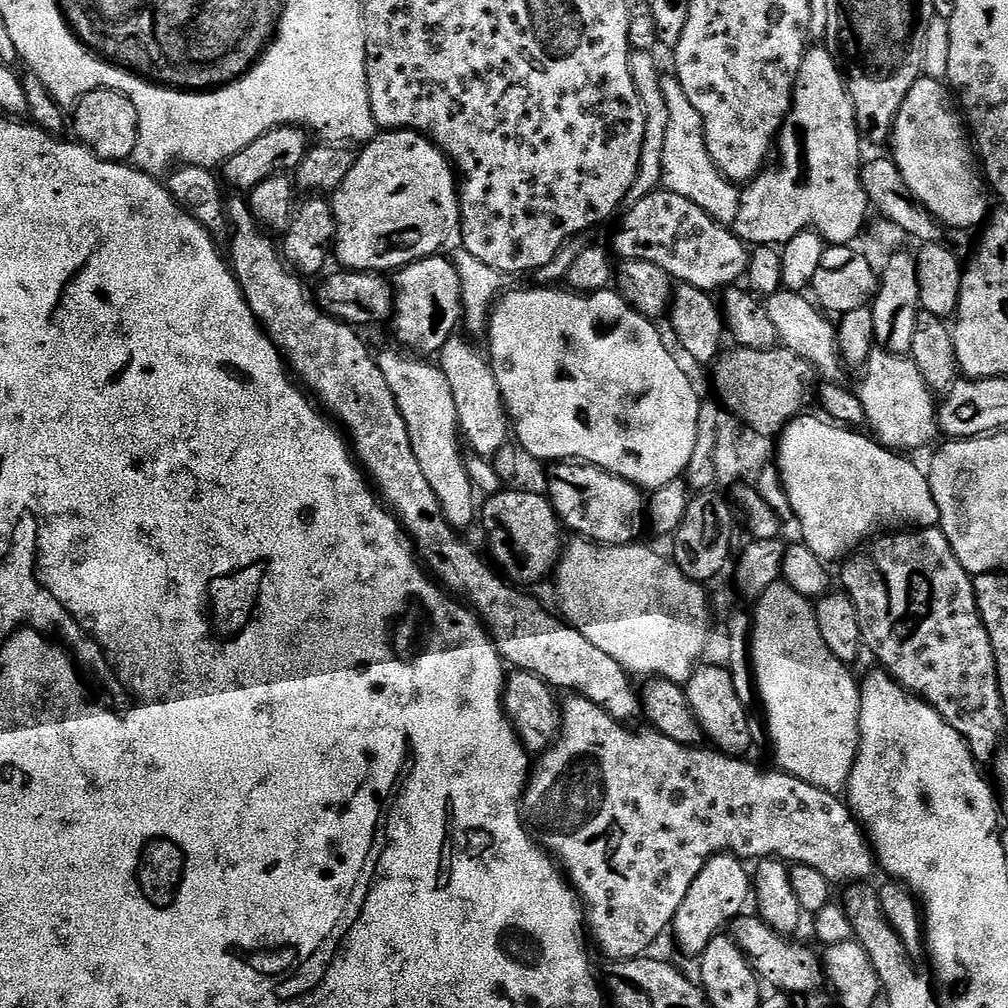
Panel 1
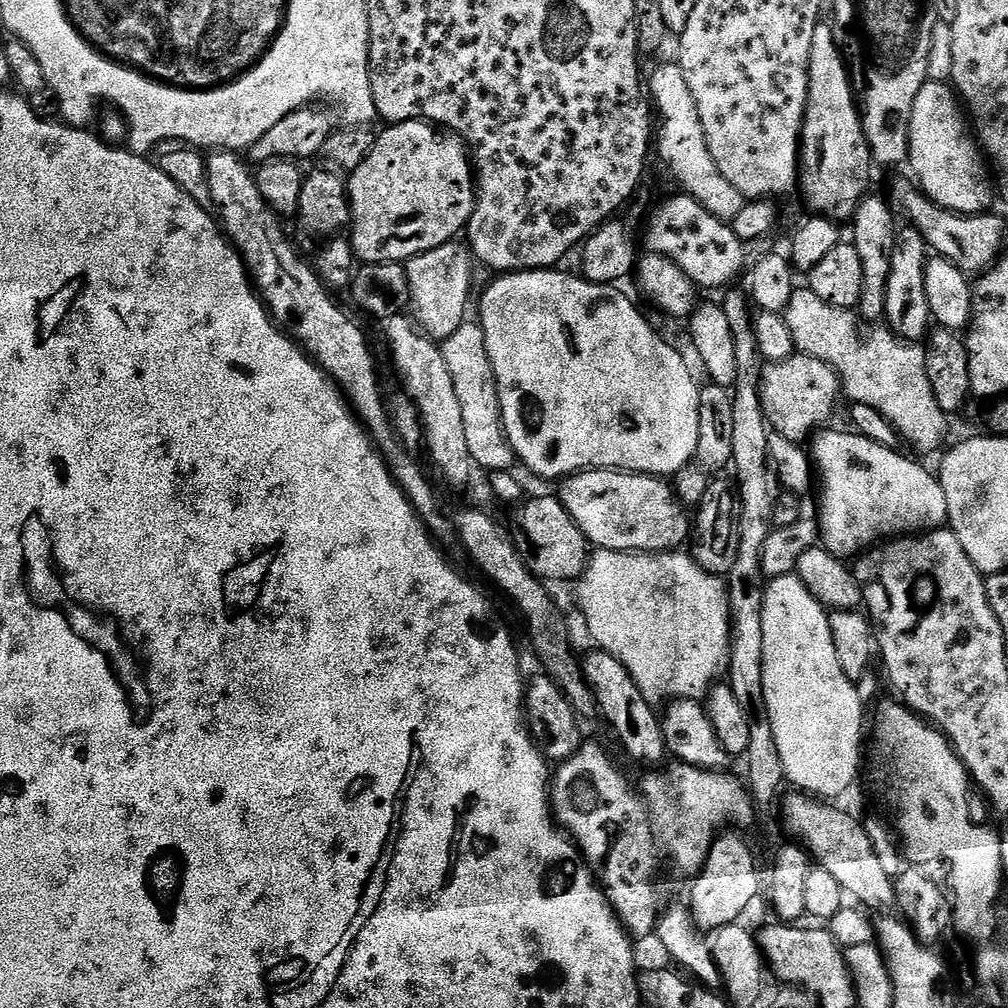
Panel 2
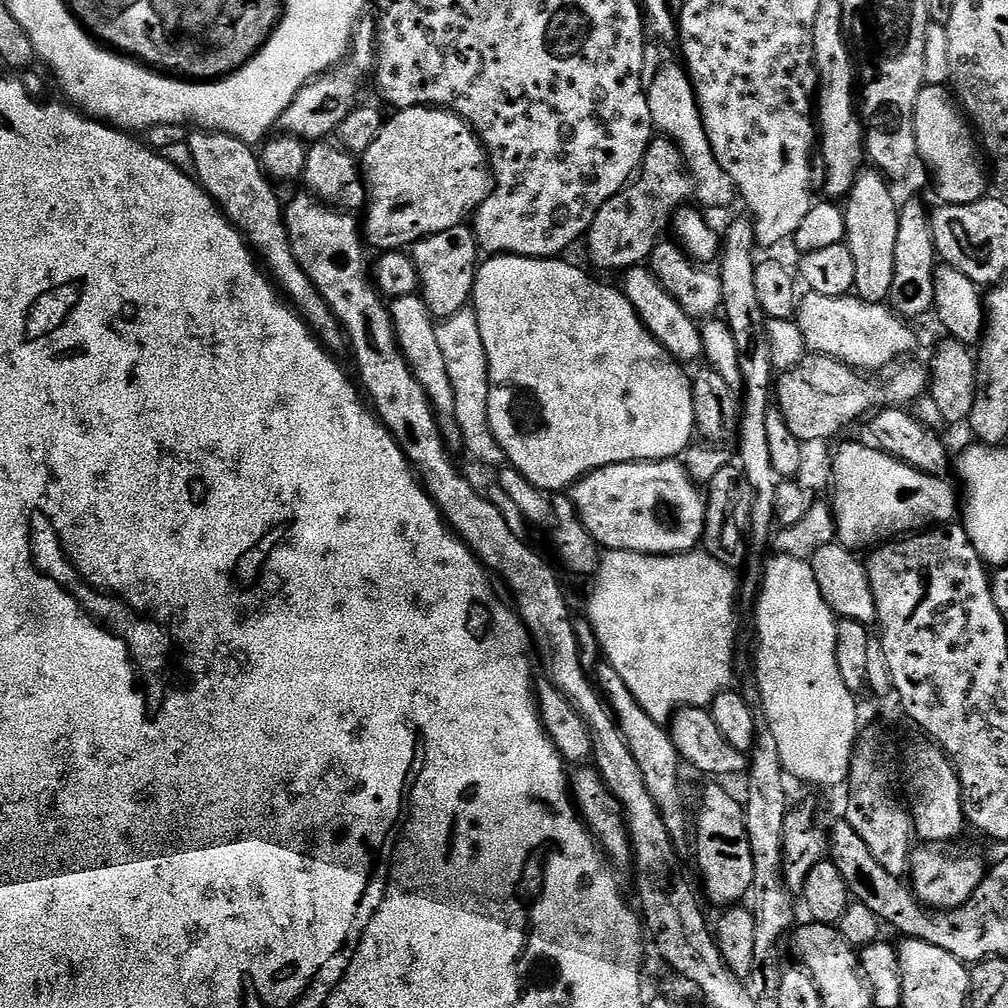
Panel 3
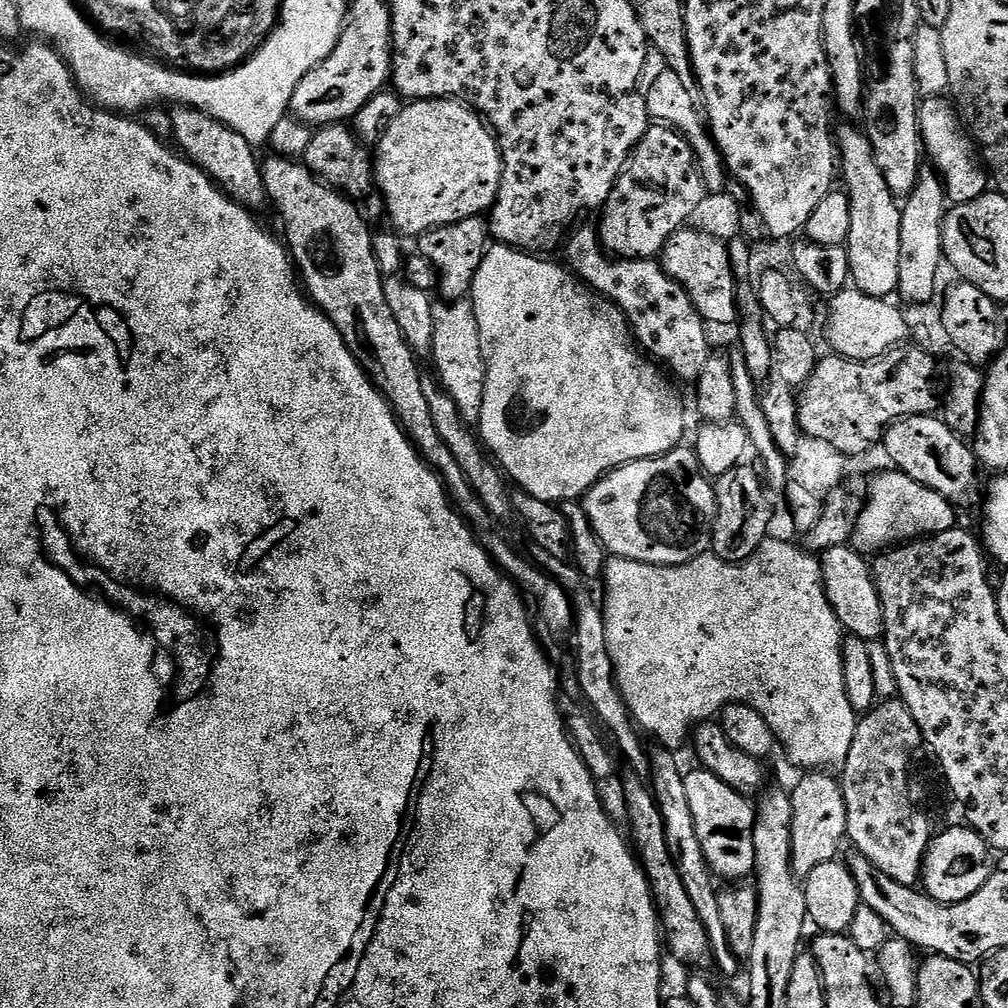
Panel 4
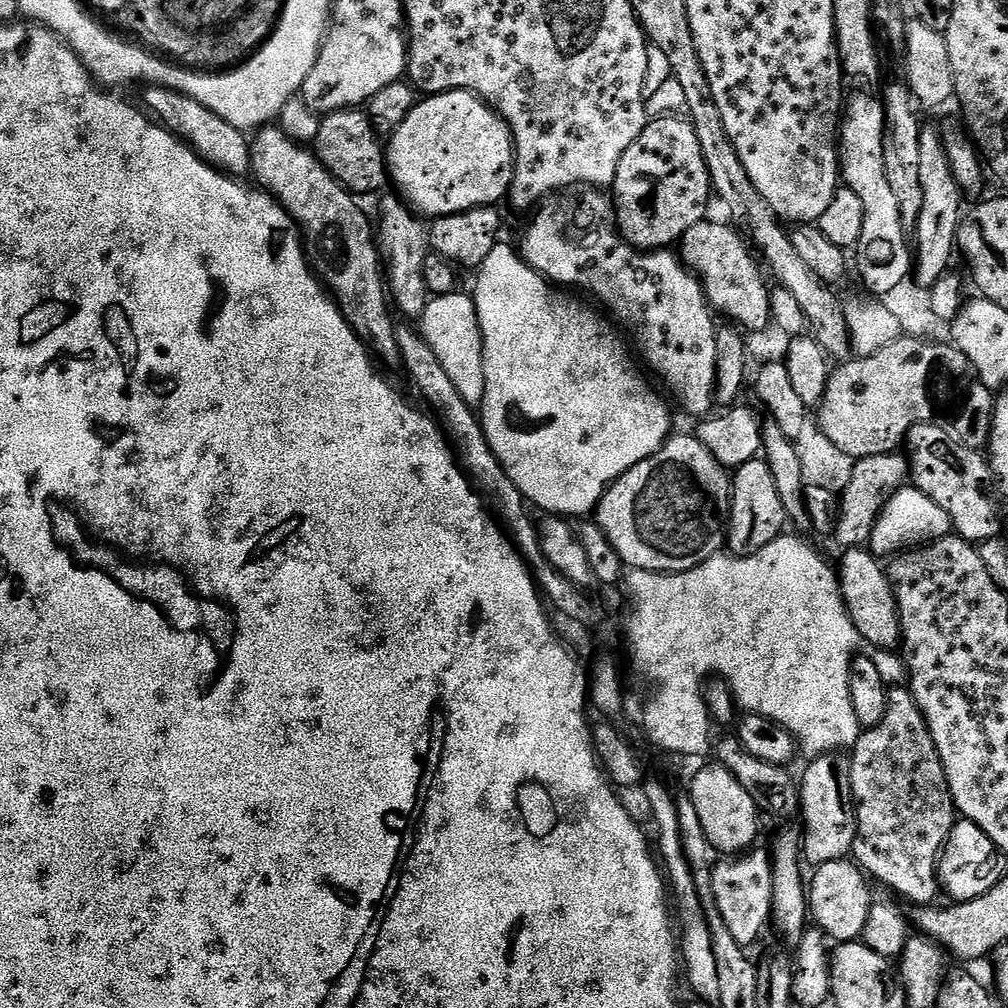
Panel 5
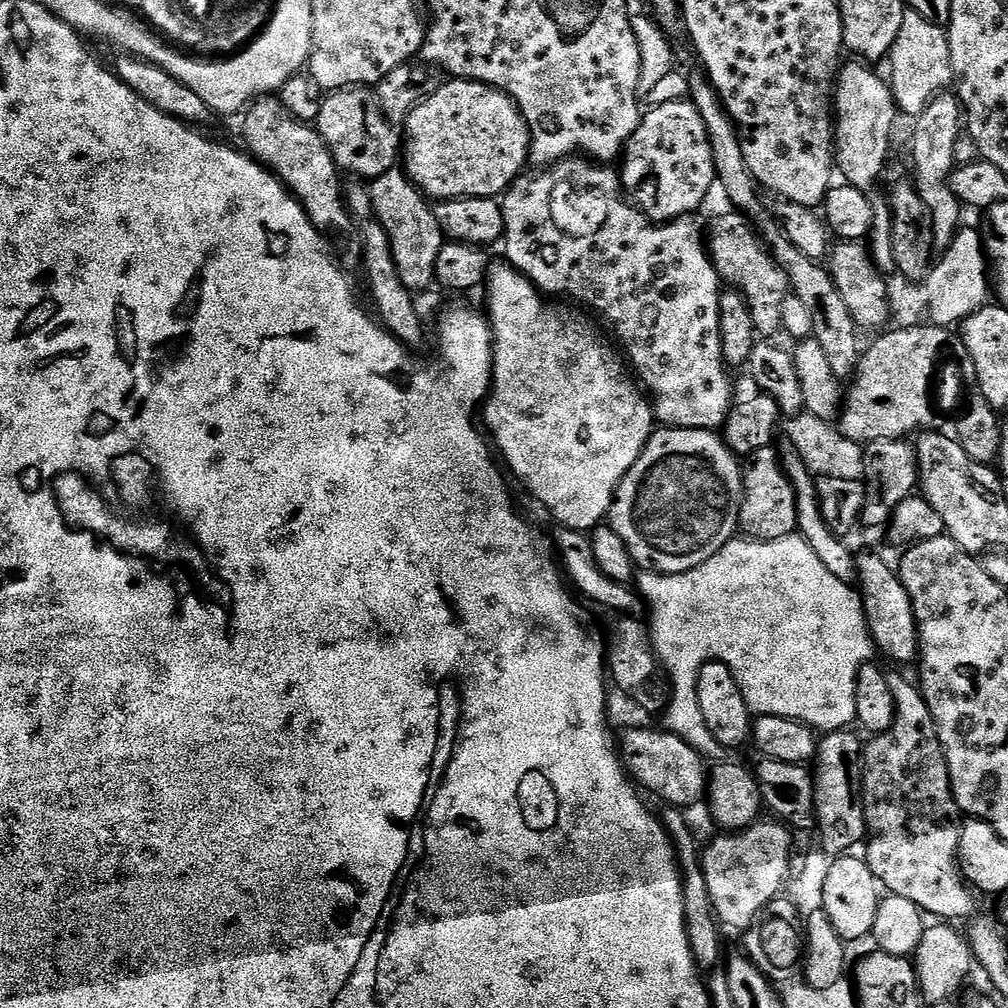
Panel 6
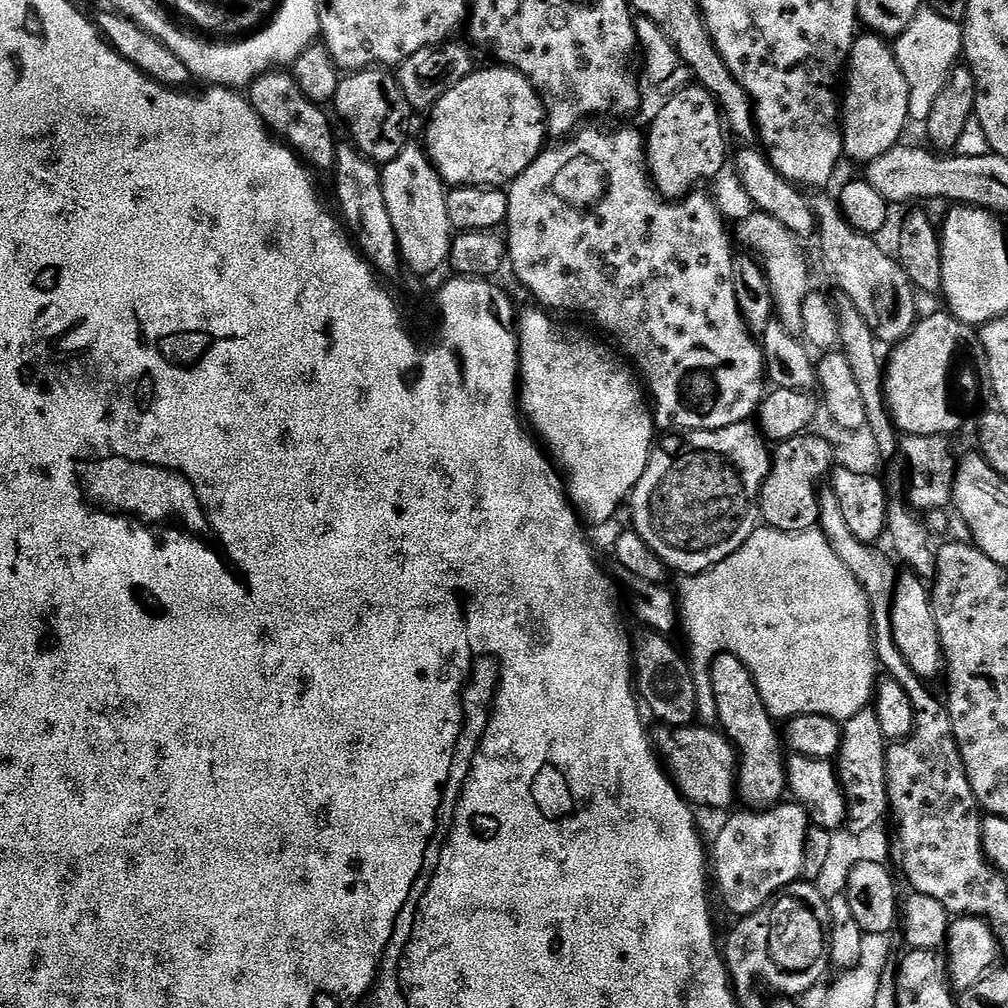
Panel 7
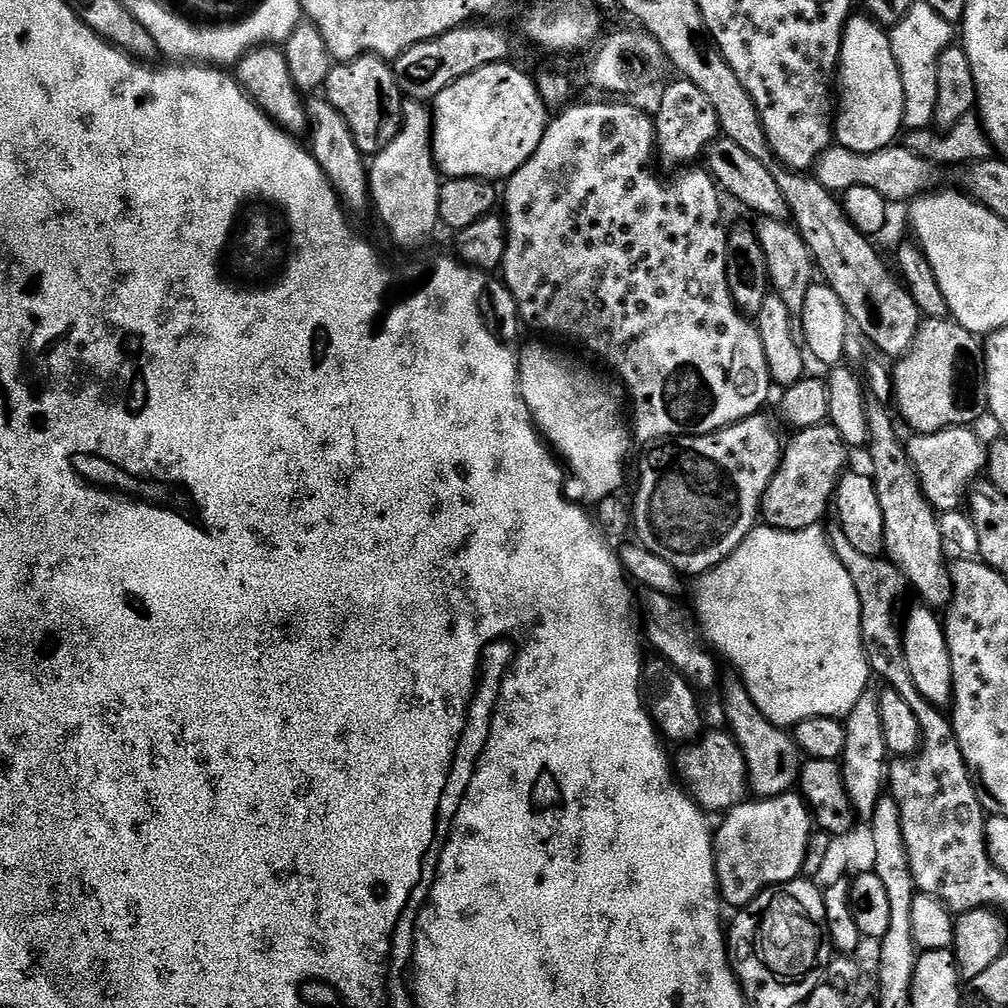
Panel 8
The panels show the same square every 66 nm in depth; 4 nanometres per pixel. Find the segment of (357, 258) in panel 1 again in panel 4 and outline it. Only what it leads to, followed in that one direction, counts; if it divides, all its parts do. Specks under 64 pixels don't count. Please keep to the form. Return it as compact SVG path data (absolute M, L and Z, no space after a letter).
M417 100L404 107L408 108L402 109L389 122L388 129L385 132L383 129L382 135L379 137L378 143L374 148L375 187L378 189L378 192L384 195L384 204L388 207L389 218L392 219L393 226L391 225L391 227L401 237L407 238L407 236L413 236L413 238L419 238L425 232L429 232L435 228L450 226L454 222L462 222L471 216L480 216L481 214L487 213L496 202L496 195L500 189L502 174L504 173L504 159L500 153L500 144L496 140L492 129L482 119L480 113L458 100Z

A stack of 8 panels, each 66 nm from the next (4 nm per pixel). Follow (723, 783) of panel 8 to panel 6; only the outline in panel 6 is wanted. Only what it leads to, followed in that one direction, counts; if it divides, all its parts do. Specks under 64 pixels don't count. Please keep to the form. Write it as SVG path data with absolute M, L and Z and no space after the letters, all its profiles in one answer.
M628 728L618 736L618 751L623 759L625 769L633 781L641 789L649 788L656 796L661 796L665 800L664 804L675 806L681 810L688 810L691 804L696 804L705 799L710 779L710 768L705 757L695 752L686 741L673 735L672 732L661 730L655 732L652 728Z

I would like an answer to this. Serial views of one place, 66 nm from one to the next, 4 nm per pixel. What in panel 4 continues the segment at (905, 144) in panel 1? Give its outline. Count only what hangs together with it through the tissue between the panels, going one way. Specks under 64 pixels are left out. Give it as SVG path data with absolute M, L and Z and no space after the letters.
M929 96L920 106L920 138L927 159L940 173L946 196L952 204L969 204L990 188L990 173L978 155L978 149L951 99Z

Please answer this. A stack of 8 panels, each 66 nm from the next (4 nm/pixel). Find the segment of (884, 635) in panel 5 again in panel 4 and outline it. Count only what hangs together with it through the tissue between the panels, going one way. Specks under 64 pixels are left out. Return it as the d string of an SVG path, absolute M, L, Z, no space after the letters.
M848 544L823 553L820 569L824 575L824 589L838 622L845 633L869 642L879 641L884 635L884 611L876 589L876 577L863 555Z

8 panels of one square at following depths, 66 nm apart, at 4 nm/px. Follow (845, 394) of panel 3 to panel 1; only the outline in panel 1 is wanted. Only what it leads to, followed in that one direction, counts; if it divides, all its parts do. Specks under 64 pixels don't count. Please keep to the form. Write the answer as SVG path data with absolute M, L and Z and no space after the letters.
M777 346L766 350L754 350L753 348L733 347L733 352L725 351L723 355L715 361L711 369L712 380L716 383L716 392L720 395L719 403L725 409L729 408L736 416L741 416L748 423L749 433L779 437L789 422L795 420L797 416L805 411L804 403L808 400L808 395L813 395L812 378L814 379L814 368L806 361L794 354L790 349Z

